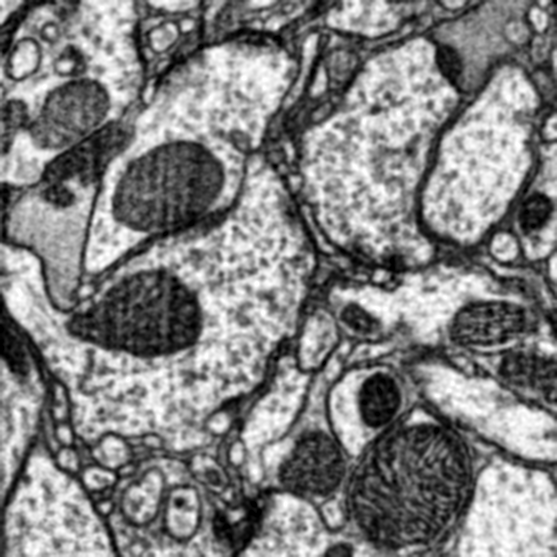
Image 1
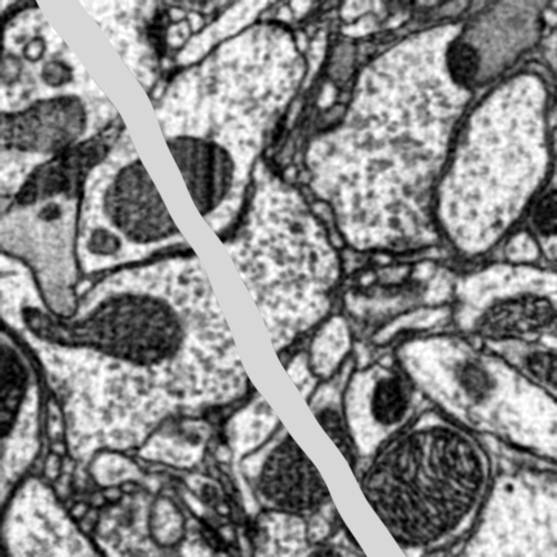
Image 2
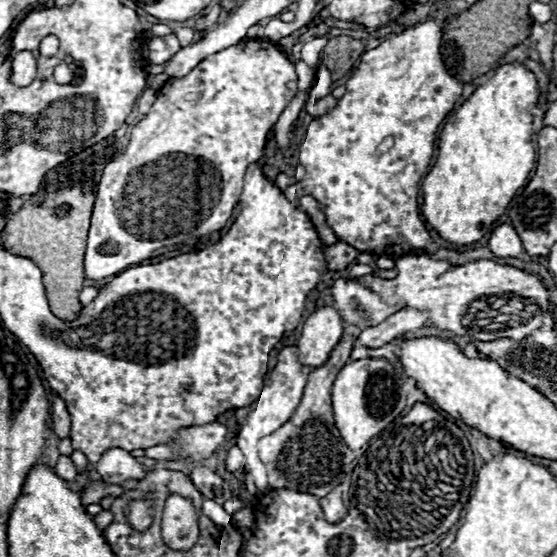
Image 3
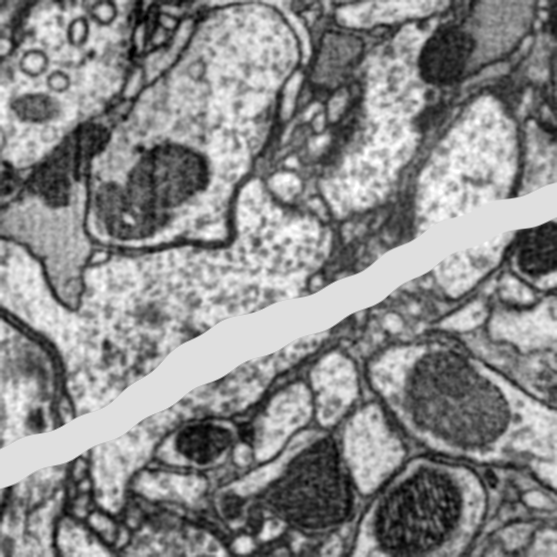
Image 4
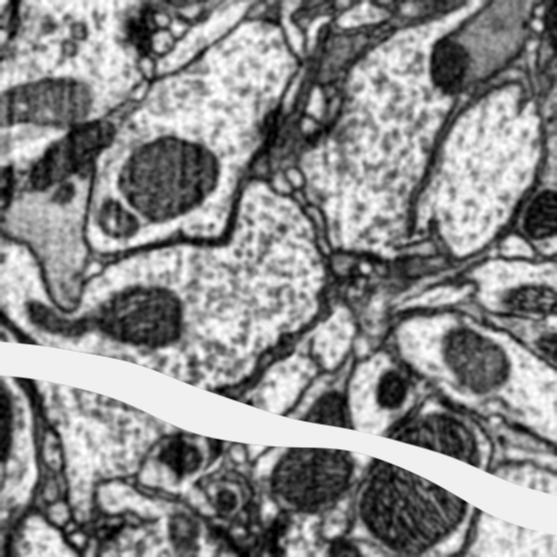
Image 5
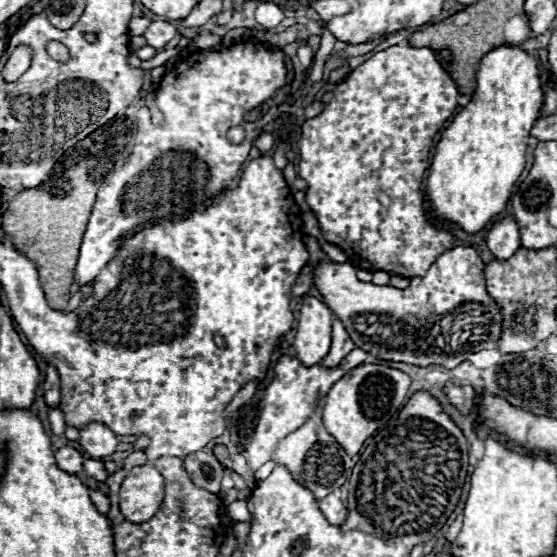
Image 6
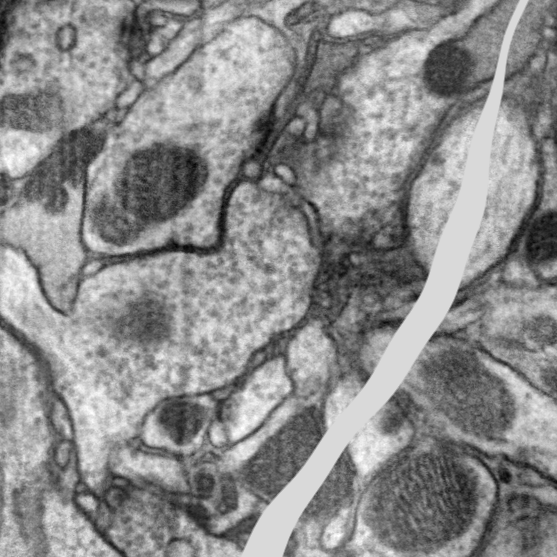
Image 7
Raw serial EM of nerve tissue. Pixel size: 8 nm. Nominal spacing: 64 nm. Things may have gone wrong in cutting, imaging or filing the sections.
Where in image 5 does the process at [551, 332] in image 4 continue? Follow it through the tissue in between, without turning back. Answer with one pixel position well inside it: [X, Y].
[498, 279]

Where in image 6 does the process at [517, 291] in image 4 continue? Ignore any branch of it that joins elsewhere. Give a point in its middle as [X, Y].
[504, 241]

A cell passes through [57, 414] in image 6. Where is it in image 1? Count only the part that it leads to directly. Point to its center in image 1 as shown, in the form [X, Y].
[63, 432]

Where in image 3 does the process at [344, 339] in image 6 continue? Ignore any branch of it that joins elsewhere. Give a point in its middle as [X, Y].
[306, 453]

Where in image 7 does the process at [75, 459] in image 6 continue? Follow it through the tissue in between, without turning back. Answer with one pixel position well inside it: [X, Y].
[62, 453]

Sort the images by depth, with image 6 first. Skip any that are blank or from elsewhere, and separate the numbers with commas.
6, 1, 3, 2, 5, 7, 4

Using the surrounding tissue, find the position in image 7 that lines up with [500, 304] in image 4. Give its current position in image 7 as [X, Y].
[505, 296]

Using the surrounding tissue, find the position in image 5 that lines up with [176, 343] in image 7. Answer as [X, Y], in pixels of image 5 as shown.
[184, 339]

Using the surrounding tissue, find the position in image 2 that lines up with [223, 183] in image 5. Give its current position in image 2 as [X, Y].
[235, 186]

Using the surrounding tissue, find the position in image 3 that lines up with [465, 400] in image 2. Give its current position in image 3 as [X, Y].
[455, 397]

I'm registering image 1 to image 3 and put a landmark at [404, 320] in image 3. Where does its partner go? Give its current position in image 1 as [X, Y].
[403, 330]

